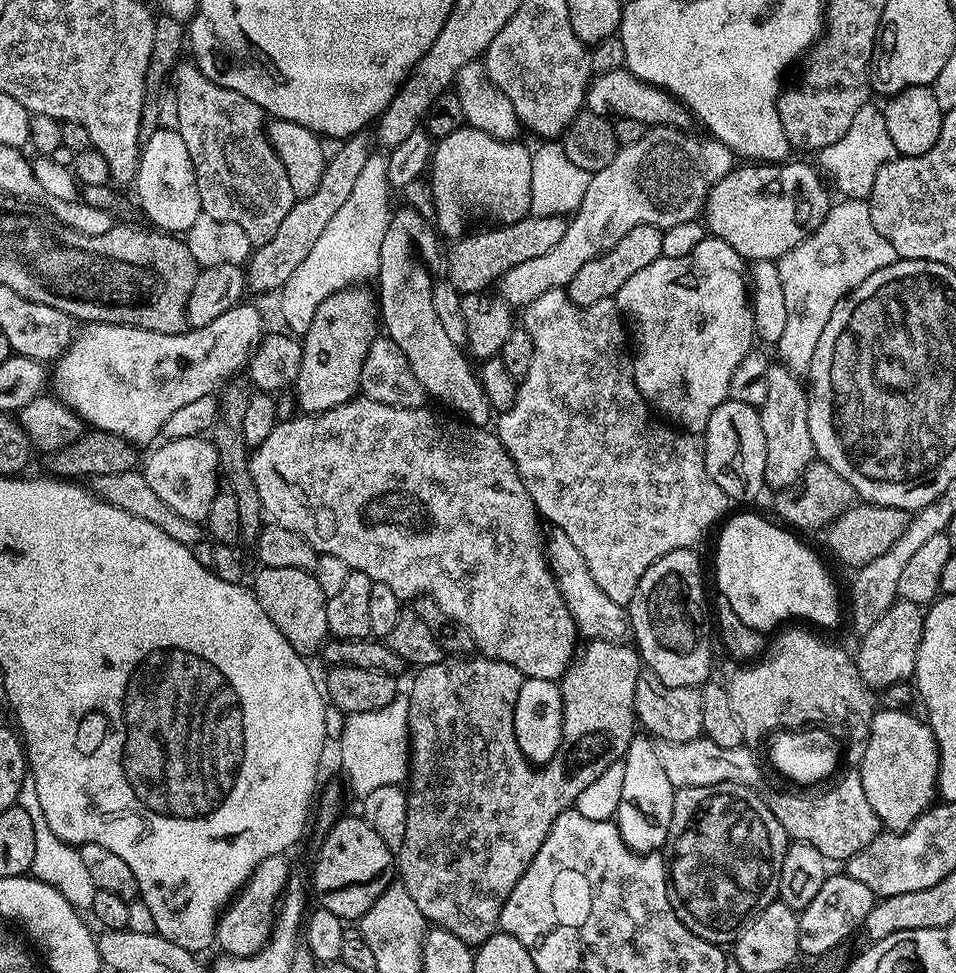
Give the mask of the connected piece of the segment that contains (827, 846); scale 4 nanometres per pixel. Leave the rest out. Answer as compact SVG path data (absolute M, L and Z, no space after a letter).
M859 771L848 772L833 788L828 788L825 792L820 790L794 790L798 792L776 792L773 796L767 797L768 808L778 818L782 830L797 844L809 844L822 854L829 862L843 862L850 859L858 850L870 846L874 838L879 836L882 825L878 814L874 814L874 806L870 806L870 801L866 799L866 790L862 790L862 778Z

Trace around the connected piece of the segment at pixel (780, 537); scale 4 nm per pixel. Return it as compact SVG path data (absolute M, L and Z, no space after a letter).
M744 512L726 524L719 529L720 541L716 544L716 584L719 595L734 606L734 614L746 626L769 630L783 620L796 619L792 621L809 620L832 628L839 622L836 584L827 566L796 537L799 535L752 512Z

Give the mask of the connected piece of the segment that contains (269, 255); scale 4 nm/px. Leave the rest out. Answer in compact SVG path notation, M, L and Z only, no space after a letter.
M367 131L357 132L354 136L341 139L340 149L327 157L322 181L308 196L297 199L295 206L286 214L285 220L278 226L268 243L259 245L249 257L245 269L245 283L256 292L279 291L289 280L291 274L310 254L311 247L318 242L319 235L338 214L338 209L346 203L346 198L354 194L354 185L362 174L362 166L366 166L369 156L373 155L374 144Z

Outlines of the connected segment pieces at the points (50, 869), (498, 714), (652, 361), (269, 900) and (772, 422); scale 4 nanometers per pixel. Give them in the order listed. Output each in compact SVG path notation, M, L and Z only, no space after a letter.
M25 778L22 782L18 806L26 810L26 814L30 814L30 822L34 822L34 862L31 875L58 890L77 910L91 909L94 894L98 891L94 886L94 878L90 878L90 873L82 863L79 847L68 844L62 838L58 838L54 830L50 830L46 822L46 814L42 814L42 806L38 802L35 780Z
M588 640L582 651L573 659L569 669L559 681L562 702L564 703L564 725L562 726L562 742L554 754L554 758L543 766L533 766L529 763L522 750L518 747L517 738L514 737L514 703L518 700L521 682L524 679L516 667L501 660L490 659L485 656L448 656L437 663L425 664L408 690L410 702L410 718L408 719L410 743L410 771L406 777L406 791L408 794L408 817L406 818L406 838L402 838L402 846L398 850L398 880L414 898L418 910L422 910L425 921L437 928L450 930L450 934L462 938L462 942L479 946L485 944L497 931L500 922L500 911L504 899L518 886L518 878L526 874L530 862L534 862L534 854L542 850L542 842L550 834L552 824L563 812L569 811L575 805L578 794L598 778L606 766L623 761L626 750L630 746L633 736L638 732L636 708L634 707L634 690L638 678L642 674L642 661L639 652L628 642L615 640Z
M708 234L685 257L668 258L662 255L654 262L650 262L650 266L638 270L638 274L634 274L627 279L622 286L622 290L616 292L614 299L616 305L620 308L627 327L630 329L631 343L632 340L636 343L636 352L634 348L634 355L631 357L632 377L642 394L642 398L648 403L649 408L655 410L665 421L671 422L677 429L689 434L702 434L710 422L710 414L714 414L714 410L722 401L729 399L730 378L734 375L734 369L738 366L738 362L742 362L742 358L746 358L748 352L753 351L754 344L752 344L752 340L757 339L756 319L752 313L752 301L750 299L750 280L746 275L744 257L738 254L738 250L734 250L734 246L722 242L717 236Z
M287 855L271 856L252 871L252 876L245 882L243 888L236 893L228 907L220 914L216 922L215 943L220 944L220 952L226 956L249 956L272 935L272 925L276 922L276 909L280 897L284 894L284 887L288 884L289 876L293 875L294 868L288 865Z
M773 363L766 378L766 402L759 409L762 434L766 434L764 483L772 490L789 488L791 484L800 481L800 477L814 460L808 421L808 394L801 377L783 364Z

